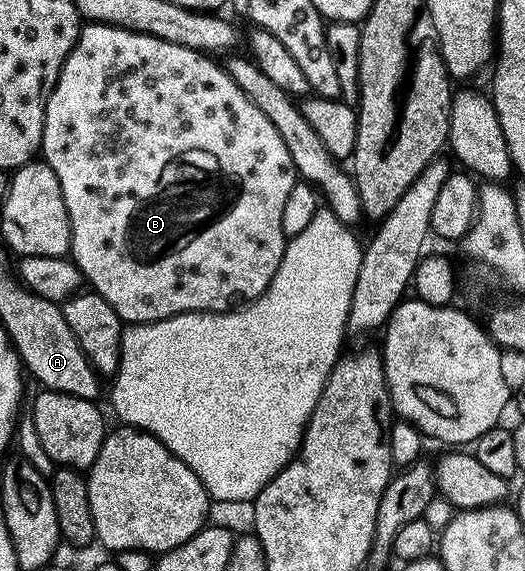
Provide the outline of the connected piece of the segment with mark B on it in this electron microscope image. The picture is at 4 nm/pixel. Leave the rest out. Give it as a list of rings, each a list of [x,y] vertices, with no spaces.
[[[88,23],[81,30],[80,39],[76,42],[75,49],[70,53],[70,57],[62,69],[62,77],[50,97],[50,105],[46,109],[46,129],[44,130],[42,159],[43,162],[50,165],[50,169],[54,169],[54,173],[62,185],[62,193],[66,197],[66,209],[70,213],[70,225],[72,226],[70,255],[81,273],[84,274],[87,286],[109,303],[121,324],[123,324],[122,322],[124,322],[124,325],[161,323],[179,315],[225,314],[239,308],[241,305],[252,304],[256,299],[261,298],[270,289],[271,282],[274,281],[275,274],[278,273],[278,269],[282,265],[290,240],[283,233],[283,217],[285,216],[286,201],[289,200],[290,193],[293,193],[298,184],[298,172],[294,161],[290,157],[290,149],[286,149],[286,141],[282,141],[282,133],[278,133],[278,129],[274,129],[270,117],[266,117],[266,113],[262,113],[262,109],[258,109],[258,105],[254,105],[254,101],[250,101],[246,97],[246,93],[242,93],[242,89],[238,89],[238,85],[234,85],[234,81],[228,76],[227,70],[221,64],[219,67],[216,62],[215,58],[203,55],[200,51],[186,49],[182,45],[174,45],[170,41],[162,41],[153,35],[143,35],[138,31],[127,31],[121,27],[111,27],[101,23]]]

